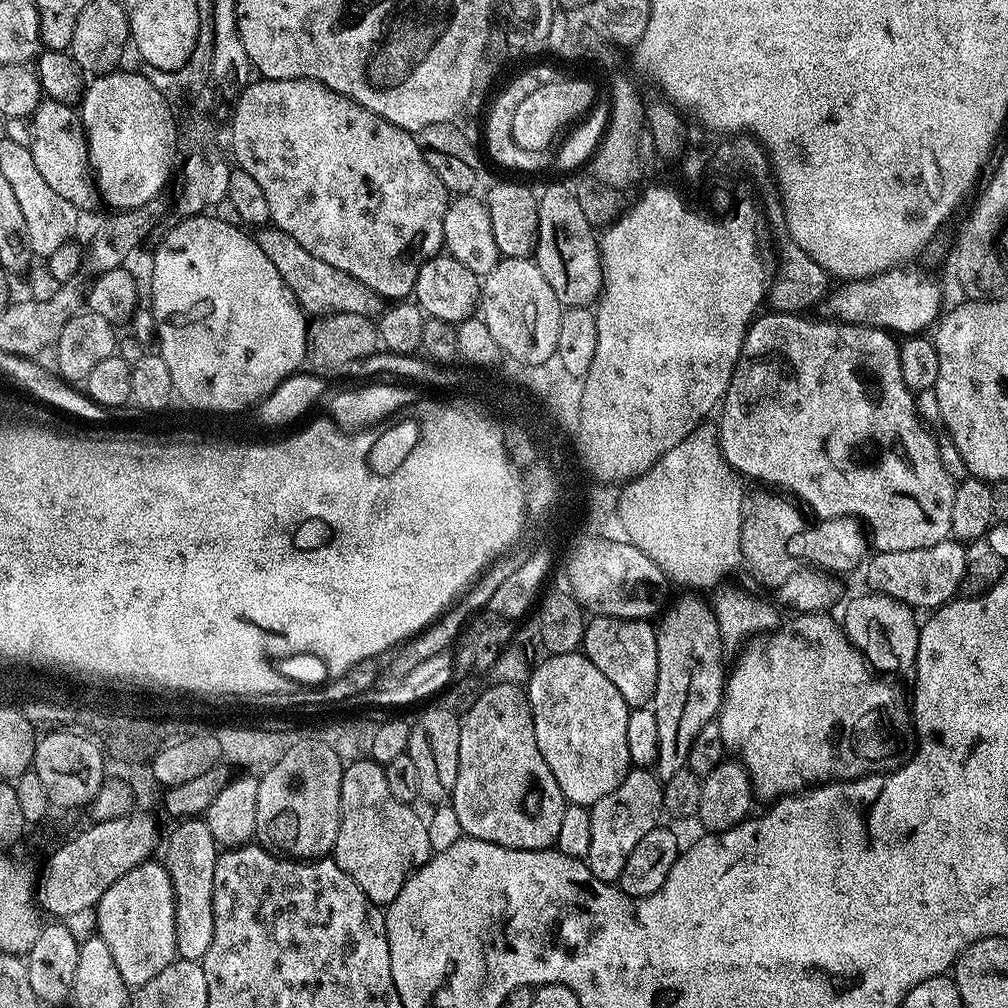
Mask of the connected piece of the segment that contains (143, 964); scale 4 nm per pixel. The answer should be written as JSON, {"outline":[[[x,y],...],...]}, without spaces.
{"outline":[[[143,862],[123,873],[117,881],[102,894],[94,907],[96,914],[95,931],[110,948],[114,958],[114,966],[118,966],[118,974],[122,974],[124,983],[129,986],[139,986],[150,982],[154,974],[162,974],[166,966],[177,959],[176,943],[174,942],[174,900],[172,898],[172,883],[163,863]]]}

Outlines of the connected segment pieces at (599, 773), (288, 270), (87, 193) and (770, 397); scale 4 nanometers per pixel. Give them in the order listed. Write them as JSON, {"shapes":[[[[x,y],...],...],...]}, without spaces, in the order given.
{"shapes":[[[[583,651],[548,656],[537,663],[526,681],[528,701],[534,718],[534,734],[538,738],[538,750],[546,758],[546,766],[554,774],[568,804],[591,806],[610,794],[626,778],[632,759],[626,750],[626,718],[630,711],[627,702],[618,694],[614,682],[590,662]]],[[[260,226],[256,229],[258,230],[254,232],[254,239],[258,242],[262,254],[266,254],[270,262],[274,262],[274,270],[282,274],[286,286],[309,317],[358,314],[376,318],[384,311],[385,301],[377,292],[370,290],[370,286],[338,270],[338,266],[330,266],[330,262],[322,262],[322,258],[314,258],[314,254],[310,254],[310,250],[302,250],[302,246],[298,246],[298,242],[290,238],[290,234],[275,226]]],[[[45,99],[32,113],[30,123],[34,166],[38,166],[38,174],[42,174],[46,186],[77,210],[94,207],[96,200],[98,204],[92,161],[88,159],[88,139],[84,136],[79,111],[71,105]]],[[[775,310],[769,311],[769,316],[763,316],[763,314],[757,315],[753,319],[752,323],[747,325],[744,334],[744,345],[740,351],[740,357],[736,363],[736,369],[731,372],[728,377],[728,390],[724,394],[722,401],[722,409],[732,420],[754,420],[755,430],[735,430],[730,424],[719,425],[718,435],[720,437],[720,449],[722,454],[726,458],[726,462],[733,470],[741,475],[750,474],[756,476],[762,480],[766,480],[767,485],[780,486],[776,484],[782,484],[793,497],[801,496],[806,503],[812,504],[812,508],[817,512],[817,517],[825,518],[830,516],[842,516],[845,513],[851,514],[857,518],[861,518],[863,523],[870,529],[870,540],[874,546],[876,552],[893,552],[894,550],[922,550],[926,546],[934,546],[938,542],[949,539],[949,526],[950,526],[950,506],[954,500],[954,494],[956,493],[956,484],[948,477],[944,466],[940,462],[940,456],[936,450],[936,442],[933,435],[928,434],[922,427],[924,427],[919,421],[914,411],[914,396],[913,393],[905,387],[900,378],[900,363],[898,353],[898,340],[893,333],[882,328],[869,328],[866,324],[842,324],[839,322],[829,322],[827,319],[821,318],[821,320],[803,320],[804,316],[800,314],[793,314],[791,312],[777,312]]]]}

